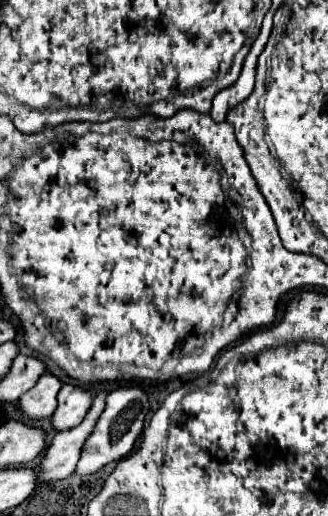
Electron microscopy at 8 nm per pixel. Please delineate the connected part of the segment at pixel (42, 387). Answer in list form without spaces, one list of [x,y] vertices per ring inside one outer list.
[[[41,375],[33,389],[23,393],[17,401],[17,409],[21,415],[29,417],[31,421],[41,421],[53,415],[57,407],[57,393],[61,389],[61,383],[55,375]]]

